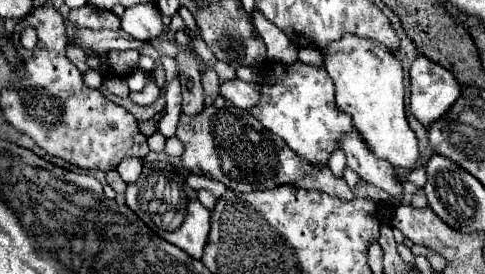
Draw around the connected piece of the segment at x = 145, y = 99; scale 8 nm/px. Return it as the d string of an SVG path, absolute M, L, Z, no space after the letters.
M148 76L144 90L142 90L142 92L132 92L132 94L130 94L130 100L132 100L134 104L140 104L140 106L150 106L150 104L158 98L158 94L160 94L160 88L154 84L152 76Z

